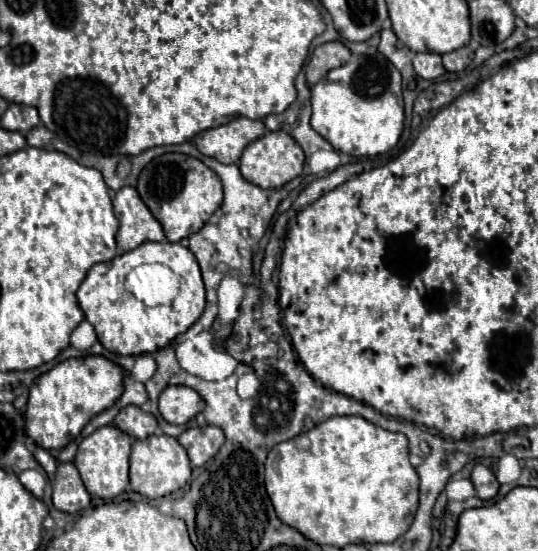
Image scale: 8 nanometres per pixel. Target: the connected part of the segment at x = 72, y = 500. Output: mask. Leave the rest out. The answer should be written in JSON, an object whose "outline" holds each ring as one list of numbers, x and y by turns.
{"outline":[[69,464,57,466,57,476,53,482,53,504,61,512,79,512,87,508,91,496,87,494,77,468]]}

